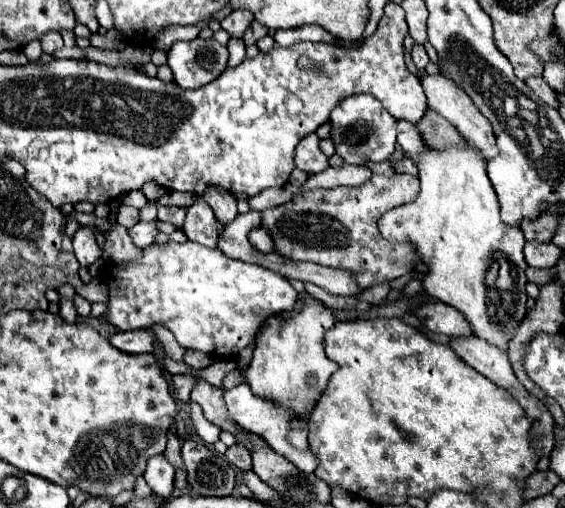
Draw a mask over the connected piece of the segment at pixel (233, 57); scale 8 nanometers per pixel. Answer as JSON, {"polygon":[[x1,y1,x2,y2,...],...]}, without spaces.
{"polygon":[[229,40,227,50,229,50,227,68,233,68,235,64,241,64,245,60,245,44,241,40]]}

